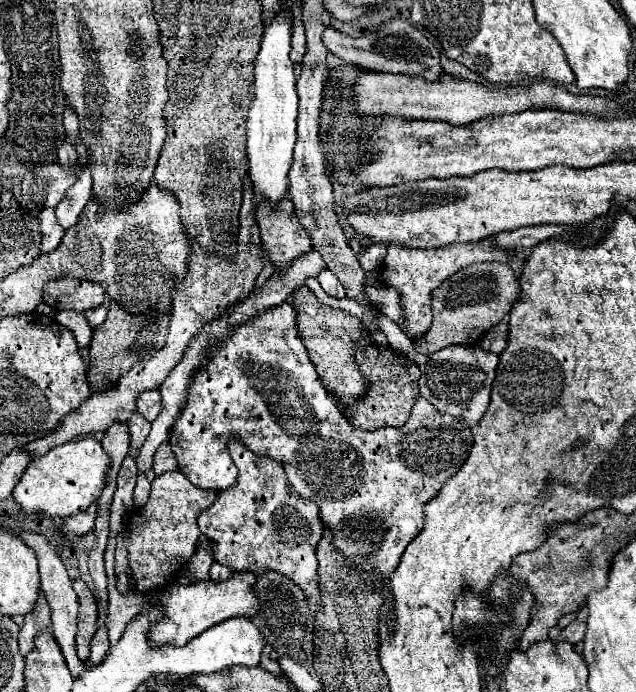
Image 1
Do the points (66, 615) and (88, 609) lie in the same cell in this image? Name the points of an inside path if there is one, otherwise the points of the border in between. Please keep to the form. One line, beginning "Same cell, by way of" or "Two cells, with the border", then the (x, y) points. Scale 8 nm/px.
Two cells, with the border (73, 582), (72, 587), (76, 592), (79, 603), (79, 611), (76, 617), (75, 650), (80, 661), (88, 663)

